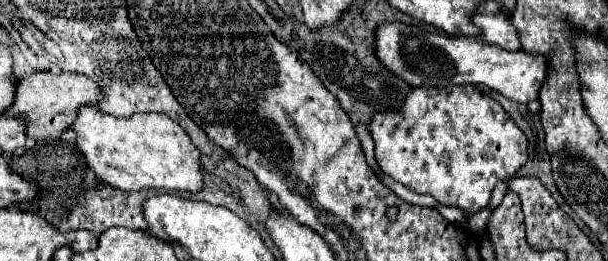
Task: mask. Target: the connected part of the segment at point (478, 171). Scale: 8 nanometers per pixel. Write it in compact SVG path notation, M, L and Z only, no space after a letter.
M473 84L451 88L413 88L401 108L391 112L375 112L369 132L375 142L375 160L379 168L407 188L429 194L445 206L457 206L469 214L479 212L491 200L497 182L509 180L527 162L527 136L489 94Z

